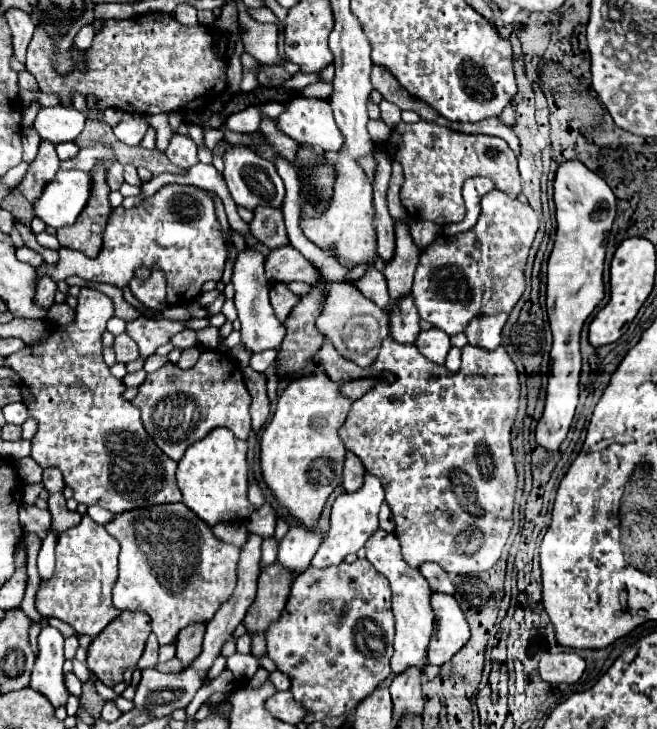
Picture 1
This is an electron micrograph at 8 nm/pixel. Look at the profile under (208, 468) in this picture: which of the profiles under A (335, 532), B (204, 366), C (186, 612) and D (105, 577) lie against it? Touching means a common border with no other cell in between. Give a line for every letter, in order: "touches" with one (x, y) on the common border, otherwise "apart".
A: apart
B: touches (208, 433)
C: touches (196, 514)
D: apart

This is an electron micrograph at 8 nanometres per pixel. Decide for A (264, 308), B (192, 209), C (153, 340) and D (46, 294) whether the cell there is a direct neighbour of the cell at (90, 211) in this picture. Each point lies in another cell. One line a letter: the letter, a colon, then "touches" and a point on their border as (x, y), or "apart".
A: apart
B: touches (101, 244)
C: apart
D: apart

